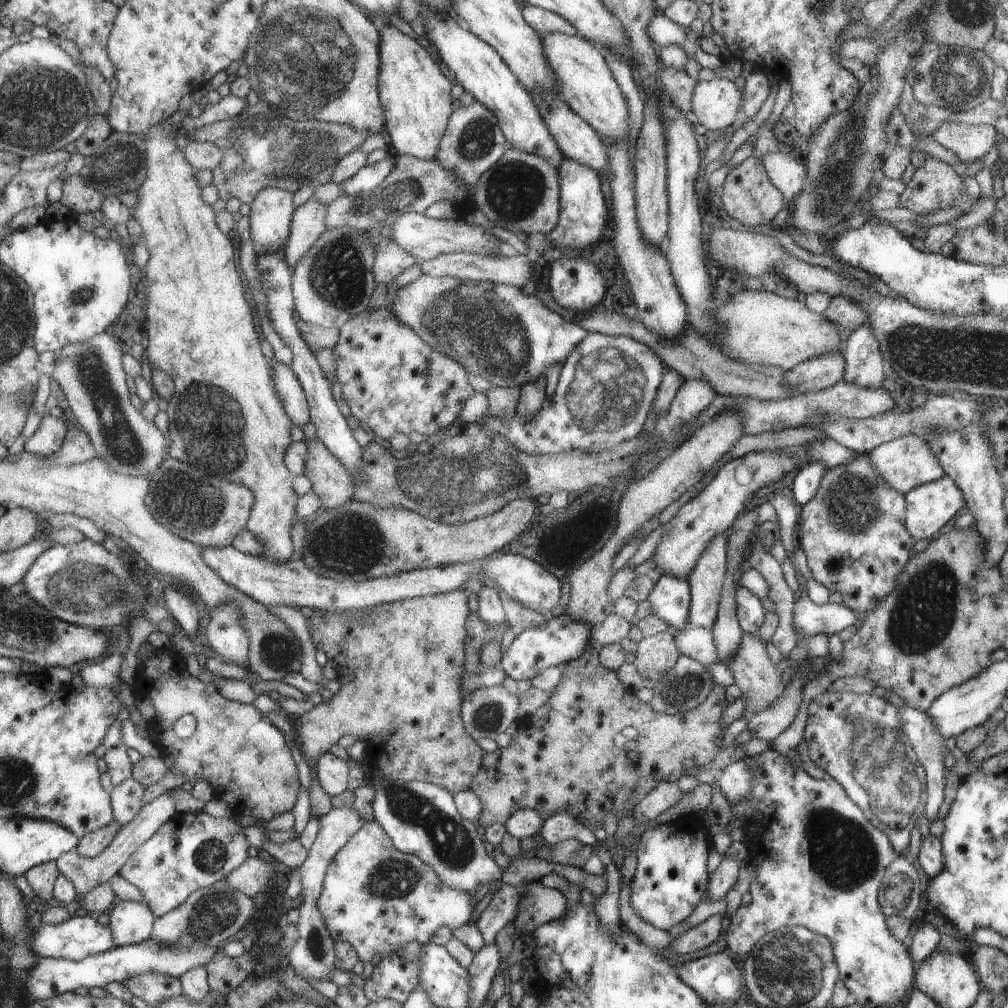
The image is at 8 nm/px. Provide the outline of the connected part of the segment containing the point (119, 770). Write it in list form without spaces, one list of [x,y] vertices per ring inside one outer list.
[[[118,720],[112,725],[105,740],[107,748],[105,760],[115,787],[132,777],[135,771],[135,764],[128,754],[130,747],[126,746],[122,738],[124,738],[124,726],[122,726],[122,721]]]

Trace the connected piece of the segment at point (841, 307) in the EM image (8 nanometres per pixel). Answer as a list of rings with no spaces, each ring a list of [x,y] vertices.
[[[843,295],[832,297],[828,308],[822,313],[829,321],[839,324],[843,340],[847,342],[849,336],[858,328],[862,327],[869,320],[869,314],[860,310]]]

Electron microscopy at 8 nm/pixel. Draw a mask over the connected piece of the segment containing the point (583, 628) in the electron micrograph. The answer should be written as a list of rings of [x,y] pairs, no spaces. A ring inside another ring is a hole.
[[[566,612],[552,616],[544,624],[518,633],[508,652],[502,654],[500,668],[516,681],[531,680],[551,666],[562,668],[568,661],[576,660],[590,646],[591,628],[588,623],[577,621]]]

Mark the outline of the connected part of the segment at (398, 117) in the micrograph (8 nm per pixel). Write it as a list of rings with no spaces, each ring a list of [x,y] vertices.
[[[384,24],[381,36],[379,99],[385,112],[387,139],[400,155],[434,161],[452,114],[450,80],[430,58],[428,50],[393,25]]]

